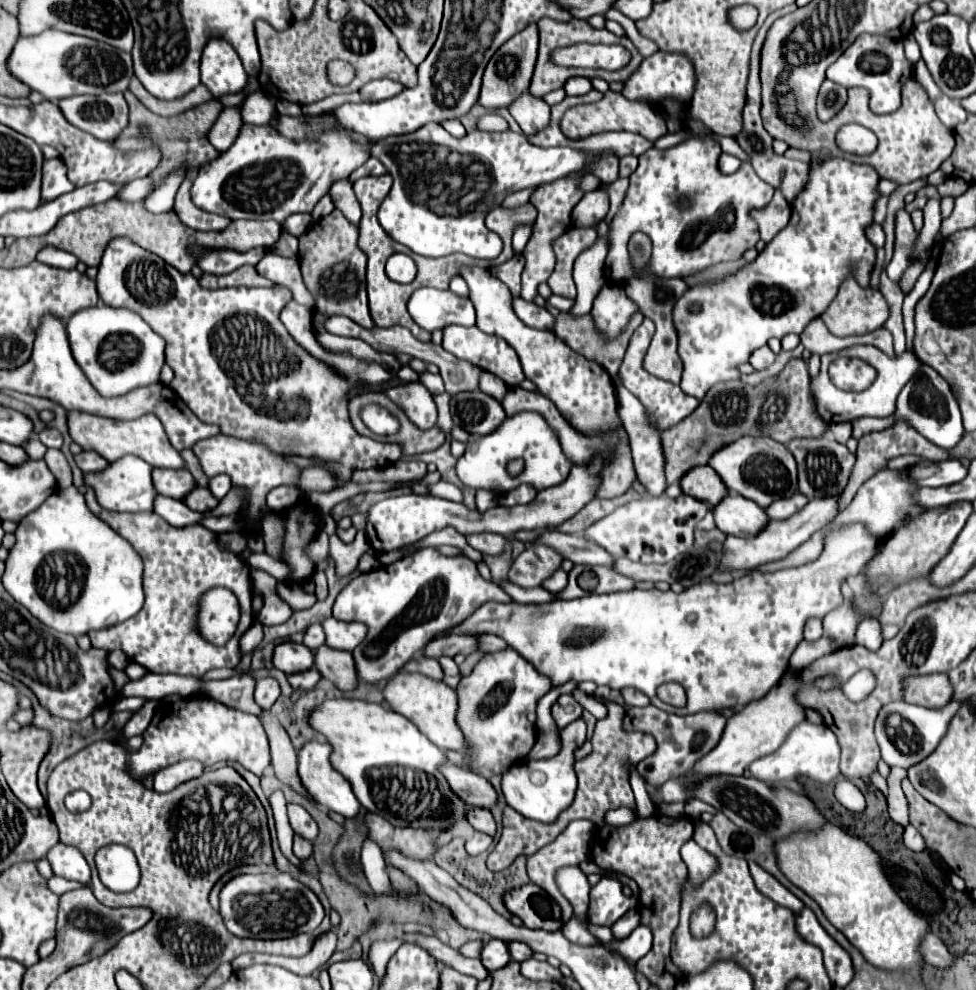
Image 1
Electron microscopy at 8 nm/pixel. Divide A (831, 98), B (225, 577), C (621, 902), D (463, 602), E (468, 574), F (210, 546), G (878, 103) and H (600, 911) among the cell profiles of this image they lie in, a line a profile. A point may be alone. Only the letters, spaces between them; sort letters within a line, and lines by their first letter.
A
B F
C H
D E
G

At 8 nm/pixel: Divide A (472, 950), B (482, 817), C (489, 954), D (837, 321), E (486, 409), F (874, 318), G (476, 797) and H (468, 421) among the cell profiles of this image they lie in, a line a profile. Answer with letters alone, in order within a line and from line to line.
A
B
C
D F
E H
G

